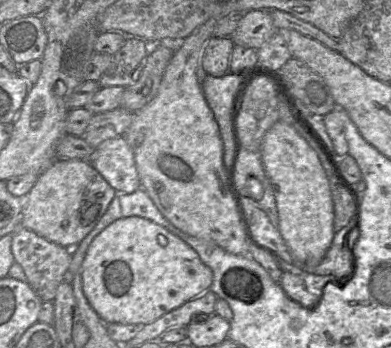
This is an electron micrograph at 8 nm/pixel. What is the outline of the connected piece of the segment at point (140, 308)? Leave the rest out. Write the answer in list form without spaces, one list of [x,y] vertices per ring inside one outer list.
[[[139,216],[121,217],[88,247],[80,274],[89,304],[105,324],[147,325],[210,290],[212,270],[181,238]]]

